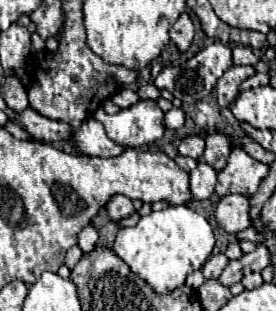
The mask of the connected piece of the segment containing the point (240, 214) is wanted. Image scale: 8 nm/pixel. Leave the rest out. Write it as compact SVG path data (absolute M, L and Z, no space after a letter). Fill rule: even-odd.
M227 195L221 197L215 207L215 219L221 229L235 235L247 227L251 227L249 217L249 199L243 195Z

